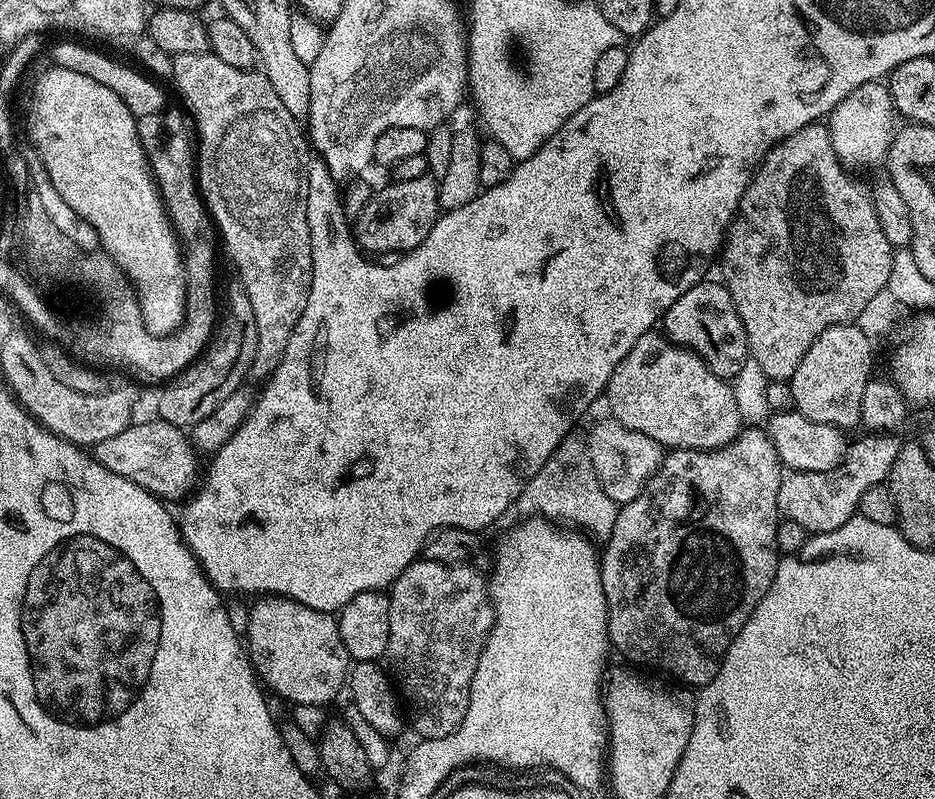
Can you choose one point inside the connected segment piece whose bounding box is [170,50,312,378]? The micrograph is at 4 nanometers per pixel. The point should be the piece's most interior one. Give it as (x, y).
(250, 173)

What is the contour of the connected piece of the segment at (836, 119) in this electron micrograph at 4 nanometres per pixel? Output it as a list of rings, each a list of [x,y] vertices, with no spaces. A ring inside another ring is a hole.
[[[867,87],[854,90],[838,102],[838,106],[826,117],[826,127],[830,134],[830,142],[835,148],[840,163],[845,169],[876,168],[885,163],[888,147],[892,144],[892,137],[896,133],[894,118],[896,111],[893,106],[892,95],[886,90],[868,96]]]

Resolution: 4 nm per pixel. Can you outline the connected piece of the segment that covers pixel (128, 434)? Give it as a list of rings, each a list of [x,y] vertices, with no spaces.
[[[159,418],[151,419],[141,424],[140,421],[133,422],[129,428],[122,430],[122,434],[114,434],[114,438],[106,438],[106,442],[95,444],[96,461],[106,466],[106,470],[114,470],[114,474],[122,474],[122,478],[142,486],[160,500],[183,501],[197,491],[202,476],[202,464],[200,468],[196,461],[197,449],[185,429],[175,428],[170,422]]]

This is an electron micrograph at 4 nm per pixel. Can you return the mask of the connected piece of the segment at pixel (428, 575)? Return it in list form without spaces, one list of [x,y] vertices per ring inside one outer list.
[[[417,558],[390,585],[390,638],[384,651],[386,668],[403,703],[412,711],[412,728],[417,737],[441,740],[454,730],[466,716],[470,704],[471,682],[478,669],[479,656],[495,620],[489,596],[489,585],[467,564],[441,564],[438,560]]]

